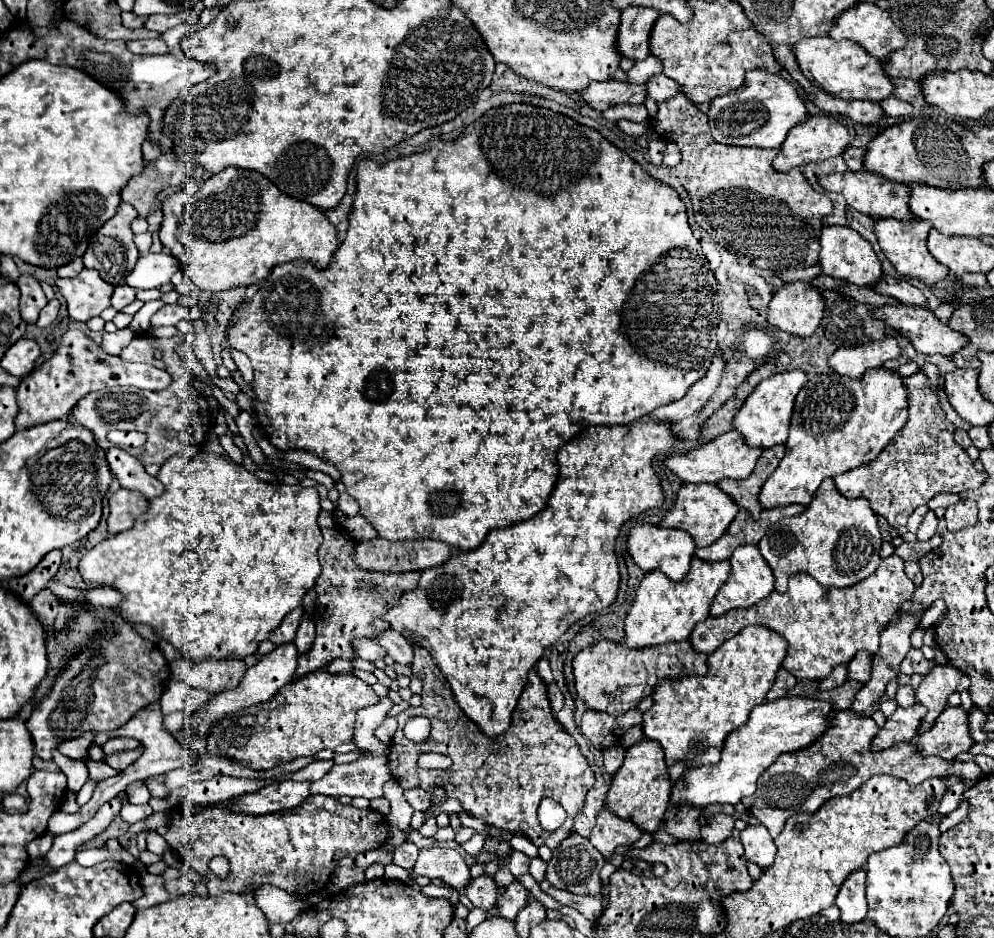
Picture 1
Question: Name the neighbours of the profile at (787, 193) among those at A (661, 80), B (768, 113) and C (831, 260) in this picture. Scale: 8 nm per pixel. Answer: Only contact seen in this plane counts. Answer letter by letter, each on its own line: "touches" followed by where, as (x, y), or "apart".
A: touches (670, 97)
B: touches (733, 145)
C: touches (819, 243)

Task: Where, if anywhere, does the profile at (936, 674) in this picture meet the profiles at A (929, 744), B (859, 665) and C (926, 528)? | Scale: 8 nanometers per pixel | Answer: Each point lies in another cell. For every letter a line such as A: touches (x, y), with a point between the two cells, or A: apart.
A: touches (934, 721)
B: apart
C: apart

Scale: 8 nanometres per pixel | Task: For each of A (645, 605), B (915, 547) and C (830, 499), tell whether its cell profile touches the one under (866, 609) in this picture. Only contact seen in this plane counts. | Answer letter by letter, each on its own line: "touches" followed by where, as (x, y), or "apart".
A: touches (696, 624)
B: touches (900, 556)
C: touches (826, 585)

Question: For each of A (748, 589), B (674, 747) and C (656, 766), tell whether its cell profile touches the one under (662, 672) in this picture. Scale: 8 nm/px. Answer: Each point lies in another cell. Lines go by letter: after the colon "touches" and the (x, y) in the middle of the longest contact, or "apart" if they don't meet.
A: apart
B: touches (684, 676)
C: apart

